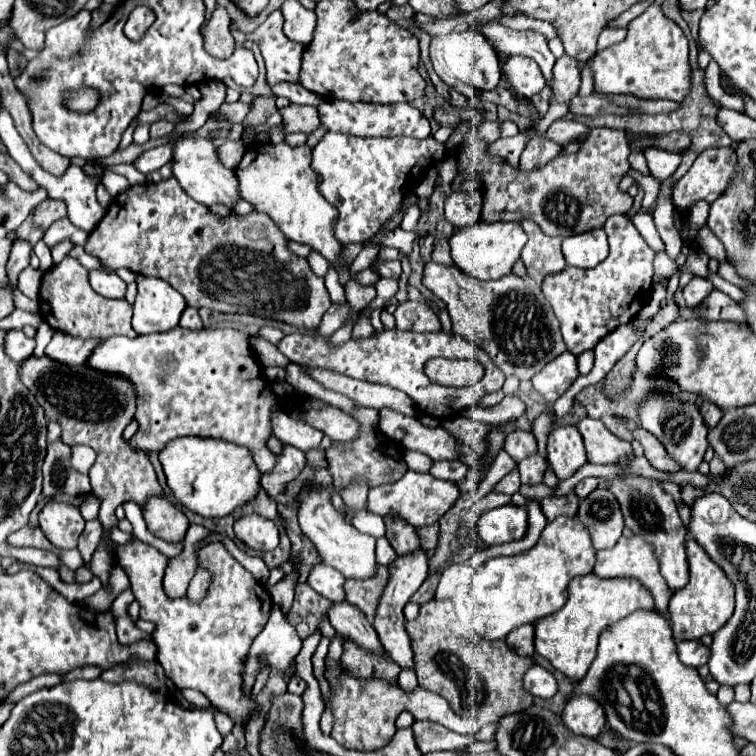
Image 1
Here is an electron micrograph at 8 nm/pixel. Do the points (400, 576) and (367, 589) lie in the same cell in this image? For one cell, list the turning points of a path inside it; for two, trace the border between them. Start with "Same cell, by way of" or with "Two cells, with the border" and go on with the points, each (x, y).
Two cells, with the border (373, 624), (376, 616), (376, 607), (379, 605), (380, 597), (383, 596), (384, 589), (387, 587), (388, 584), (389, 569)

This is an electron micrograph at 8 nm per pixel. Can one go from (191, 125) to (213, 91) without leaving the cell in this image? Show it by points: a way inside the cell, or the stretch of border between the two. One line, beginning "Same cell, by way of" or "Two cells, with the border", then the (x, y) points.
Same cell, by way of (199, 109)

